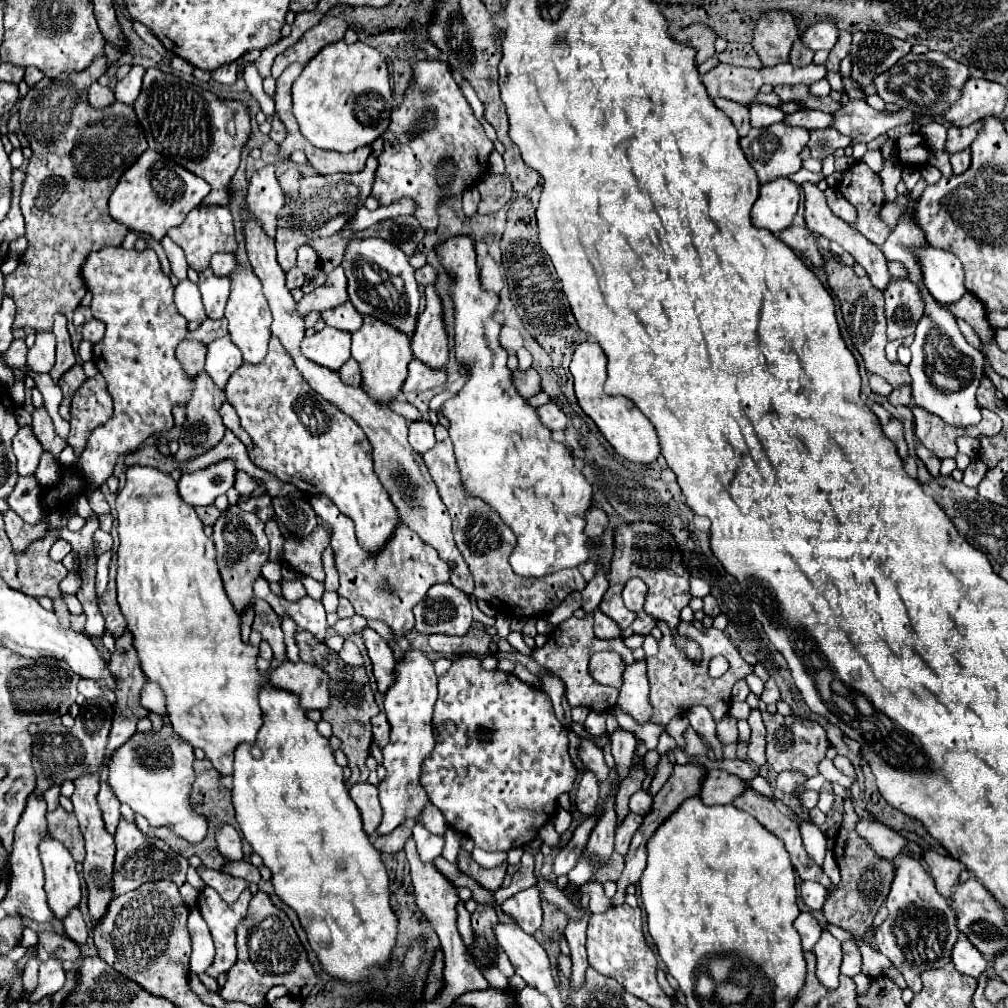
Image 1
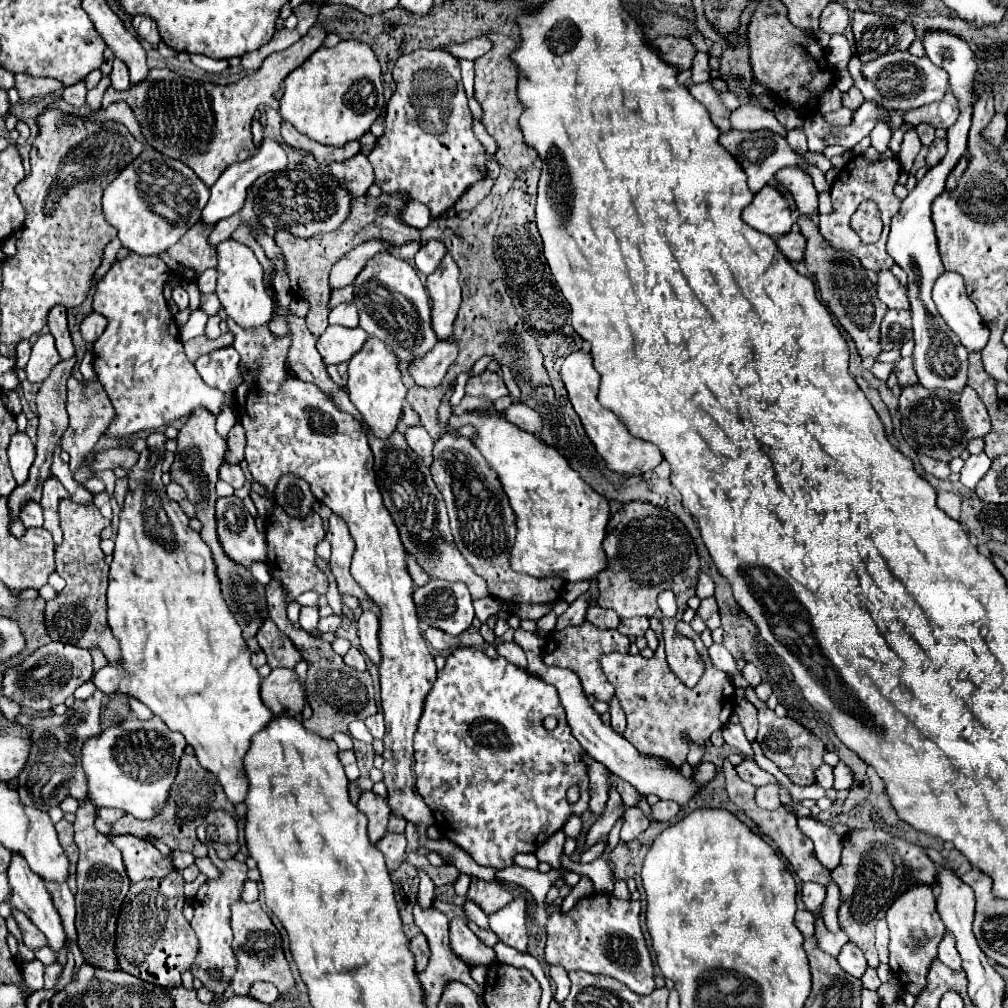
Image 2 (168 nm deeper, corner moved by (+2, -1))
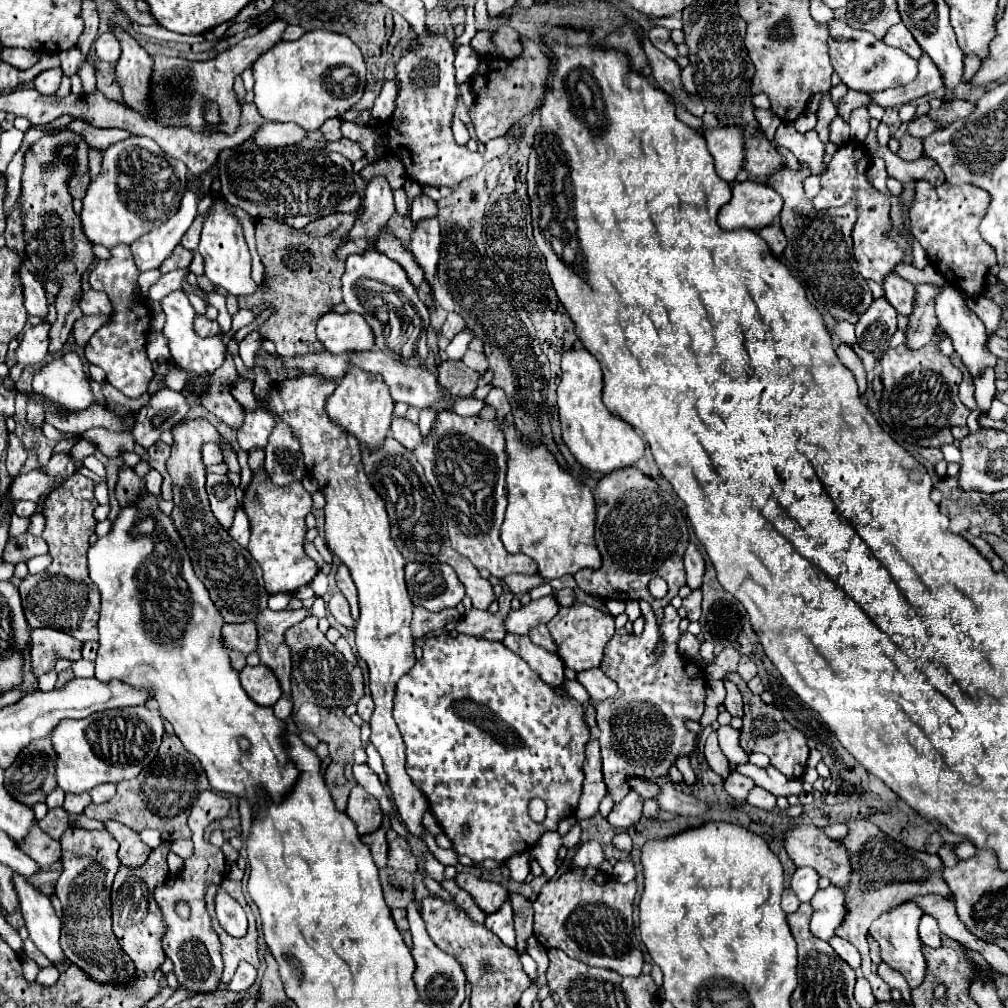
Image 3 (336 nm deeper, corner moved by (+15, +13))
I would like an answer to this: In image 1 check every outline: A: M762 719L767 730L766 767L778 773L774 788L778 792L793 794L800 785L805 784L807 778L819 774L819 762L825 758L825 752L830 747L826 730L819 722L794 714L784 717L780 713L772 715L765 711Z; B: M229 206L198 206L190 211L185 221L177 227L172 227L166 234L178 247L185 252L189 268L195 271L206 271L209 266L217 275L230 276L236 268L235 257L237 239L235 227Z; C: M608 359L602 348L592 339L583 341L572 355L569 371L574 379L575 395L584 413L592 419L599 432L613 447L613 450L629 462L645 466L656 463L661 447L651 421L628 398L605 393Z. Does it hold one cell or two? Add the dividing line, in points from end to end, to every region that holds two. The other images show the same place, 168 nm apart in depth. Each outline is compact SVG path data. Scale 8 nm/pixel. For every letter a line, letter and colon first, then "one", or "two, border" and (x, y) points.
A: two, border (778, 774), (783, 770), (792, 769), (798, 770), (807, 777)
B: two, border (234, 253), (217, 252), (210, 259), (210, 265)
C: one

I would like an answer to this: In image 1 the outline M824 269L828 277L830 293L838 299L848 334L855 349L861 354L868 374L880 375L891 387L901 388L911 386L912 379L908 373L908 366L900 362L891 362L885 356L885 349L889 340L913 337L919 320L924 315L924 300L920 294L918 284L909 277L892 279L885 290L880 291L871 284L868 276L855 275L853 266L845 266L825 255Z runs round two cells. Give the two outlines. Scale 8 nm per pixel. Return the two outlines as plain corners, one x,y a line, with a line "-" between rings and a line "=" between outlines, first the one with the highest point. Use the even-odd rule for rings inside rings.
825,255
825,261
824,269
826,270
826,277
828,277
830,293
841,304
841,311
848,334
855,349
861,354
863,362
865,362
864,366
867,373
880,375
894,388
911,386
912,379
908,373
908,366
897,361
892,363
885,356
885,345
889,340
886,334
887,324
882,291
871,284
868,276
858,277
855,275
853,266
847,267
844,264
837,263
828,255
=
910,276
892,279
882,293
888,340
913,337
924,315
924,300
918,284

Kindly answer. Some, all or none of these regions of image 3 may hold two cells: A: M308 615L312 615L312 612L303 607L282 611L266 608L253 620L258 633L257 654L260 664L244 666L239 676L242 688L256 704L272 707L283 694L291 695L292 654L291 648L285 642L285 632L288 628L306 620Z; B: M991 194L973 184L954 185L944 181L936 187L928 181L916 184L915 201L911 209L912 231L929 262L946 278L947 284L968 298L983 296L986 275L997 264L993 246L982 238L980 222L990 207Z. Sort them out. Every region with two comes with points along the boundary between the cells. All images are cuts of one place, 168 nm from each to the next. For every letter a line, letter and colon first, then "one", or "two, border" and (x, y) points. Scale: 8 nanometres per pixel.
A: two, border (260, 663), (267, 665), (271, 669), (283, 693)
B: one

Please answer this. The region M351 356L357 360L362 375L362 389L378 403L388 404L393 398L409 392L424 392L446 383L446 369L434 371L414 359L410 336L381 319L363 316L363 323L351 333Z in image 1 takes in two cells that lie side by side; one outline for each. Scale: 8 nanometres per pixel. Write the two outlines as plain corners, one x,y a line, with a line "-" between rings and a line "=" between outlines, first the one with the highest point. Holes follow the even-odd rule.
363,316
363,323
351,333
351,356
357,360
362,375
362,389
378,403
388,404
399,397
408,375
409,363
414,358
410,336
396,330
381,319
=
412,359
408,366
408,375
403,382
400,393
424,392
434,387
442,386
446,383
446,369
434,371
421,363
418,359

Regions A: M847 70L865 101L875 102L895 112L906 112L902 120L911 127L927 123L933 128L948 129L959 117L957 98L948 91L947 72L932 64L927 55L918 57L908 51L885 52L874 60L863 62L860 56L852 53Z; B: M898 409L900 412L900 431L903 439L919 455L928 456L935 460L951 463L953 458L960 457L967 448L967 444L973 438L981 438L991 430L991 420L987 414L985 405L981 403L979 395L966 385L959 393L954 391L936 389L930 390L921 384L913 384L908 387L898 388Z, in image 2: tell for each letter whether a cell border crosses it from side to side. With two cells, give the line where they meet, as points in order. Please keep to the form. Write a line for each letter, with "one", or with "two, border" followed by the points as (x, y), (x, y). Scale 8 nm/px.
A: two, border (947, 90), (940, 100), (905, 111)
B: one

